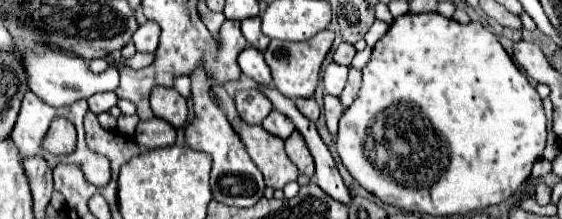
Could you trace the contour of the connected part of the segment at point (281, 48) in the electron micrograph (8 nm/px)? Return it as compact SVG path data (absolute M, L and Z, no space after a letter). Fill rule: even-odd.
M321 30L315 38L307 42L299 42L299 44L285 42L285 40L271 40L269 48L265 50L265 62L271 68L273 82L281 94L285 94L291 100L313 96L319 82L319 68L333 44L333 36L335 36L333 30Z

